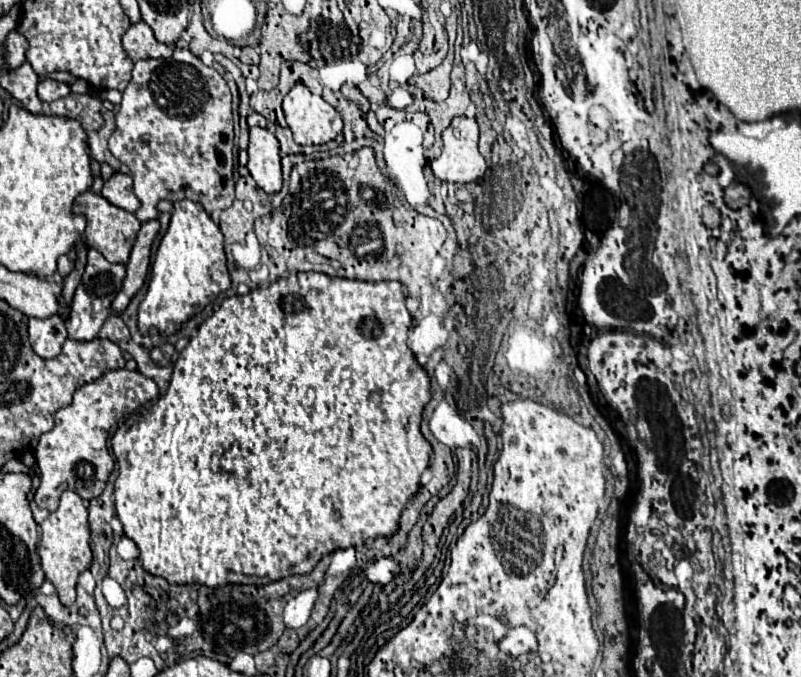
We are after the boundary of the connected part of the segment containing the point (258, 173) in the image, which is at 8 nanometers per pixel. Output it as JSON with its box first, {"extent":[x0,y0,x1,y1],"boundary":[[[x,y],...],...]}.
{"extent":[248,127,282,193],"boundary":[[[252,127],[248,155],[248,171],[256,185],[266,193],[278,193],[282,189],[282,169],[278,157],[278,139],[274,133],[262,127]]]}

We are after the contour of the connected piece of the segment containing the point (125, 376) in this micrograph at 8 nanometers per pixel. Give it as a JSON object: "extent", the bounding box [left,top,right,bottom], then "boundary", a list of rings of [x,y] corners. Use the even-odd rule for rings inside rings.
{"extent":[34,369,158,511],"boundary":[[[128,369],[108,371],[98,381],[76,389],[72,403],[56,411],[54,429],[40,437],[40,443],[34,451],[40,473],[40,487],[34,495],[34,503],[38,507],[54,511],[58,507],[62,491],[66,489],[76,491],[82,499],[98,497],[104,491],[106,481],[114,469],[114,459],[110,457],[106,447],[112,425],[116,425],[116,421],[126,413],[132,413],[136,407],[154,397],[158,397],[158,385],[154,385],[154,381],[150,381],[142,373]]]}

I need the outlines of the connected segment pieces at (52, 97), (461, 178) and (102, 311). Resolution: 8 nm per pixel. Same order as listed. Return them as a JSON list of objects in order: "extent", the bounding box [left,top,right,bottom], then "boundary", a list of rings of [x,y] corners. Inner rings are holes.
[{"extent":[38,79,70,103],"boundary":[[[44,79],[38,83],[38,97],[46,103],[62,99],[70,93],[70,85],[60,83],[60,81],[52,81],[52,79]]]},{"extent":[432,117,486,183],"boundary":[[[454,117],[450,127],[442,133],[442,141],[444,141],[442,155],[432,161],[432,171],[438,179],[452,181],[452,183],[470,183],[470,181],[476,181],[478,177],[484,175],[486,161],[478,151],[478,125],[476,125],[476,119]]]},{"extent":[66,249,126,341],"boundary":[[[96,249],[88,251],[88,265],[86,265],[82,281],[80,281],[76,293],[74,293],[70,317],[66,319],[66,329],[68,329],[70,339],[74,339],[74,341],[92,341],[94,337],[98,337],[100,327],[104,325],[104,321],[112,313],[110,303],[118,295],[118,289],[122,289],[124,277],[126,277],[126,267],[124,265],[116,265],[116,263],[106,261],[104,255],[98,253]]]}]

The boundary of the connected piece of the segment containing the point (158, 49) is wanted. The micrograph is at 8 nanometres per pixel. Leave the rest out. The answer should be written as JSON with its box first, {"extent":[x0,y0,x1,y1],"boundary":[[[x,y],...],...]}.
{"extent":[124,21,174,61],"boundary":[[[140,21],[126,31],[124,49],[132,61],[140,61],[140,59],[170,57],[174,51],[174,45],[162,45],[160,41],[156,41],[150,25]]]}

